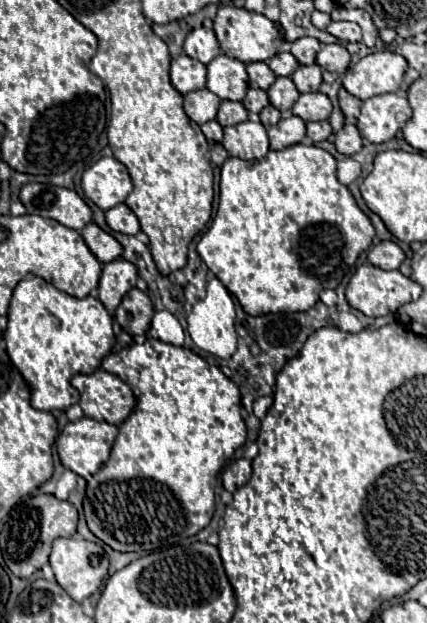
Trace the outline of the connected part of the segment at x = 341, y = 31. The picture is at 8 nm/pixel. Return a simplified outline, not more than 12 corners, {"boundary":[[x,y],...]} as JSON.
{"boundary":[[333,21],[331,35],[349,43],[361,41],[361,27],[351,21]]}

